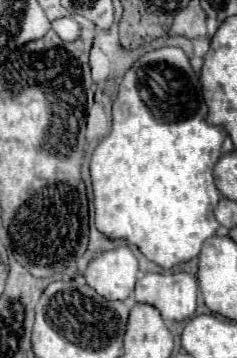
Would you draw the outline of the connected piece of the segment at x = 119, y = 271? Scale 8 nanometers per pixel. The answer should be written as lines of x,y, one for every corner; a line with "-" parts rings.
117,246
95,256
83,276
103,298
125,300
137,282
137,258
129,246

